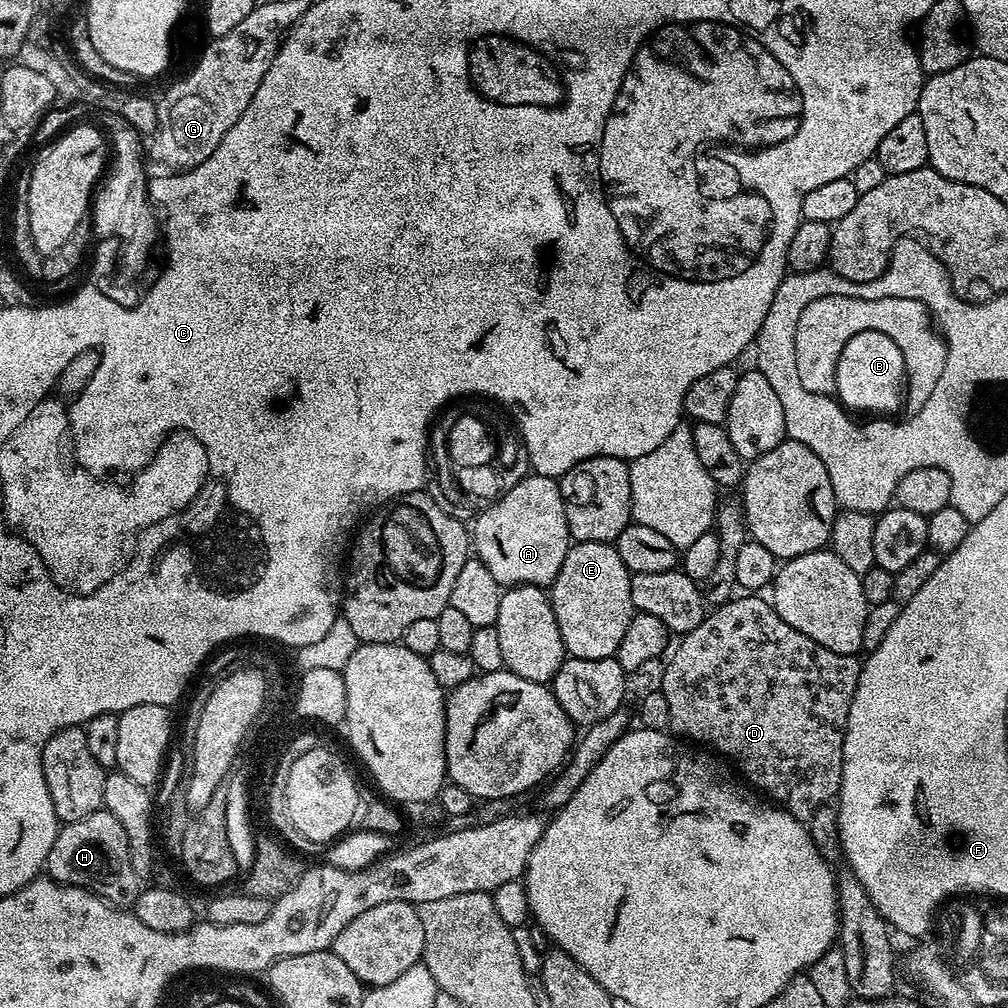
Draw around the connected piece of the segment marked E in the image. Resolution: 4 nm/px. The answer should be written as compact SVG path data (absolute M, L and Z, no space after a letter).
M577 543L564 559L564 566L550 588L552 609L562 634L564 651L577 660L593 660L615 656L626 628L630 626L634 609L632 607L632 577L622 562L618 550L612 544Z

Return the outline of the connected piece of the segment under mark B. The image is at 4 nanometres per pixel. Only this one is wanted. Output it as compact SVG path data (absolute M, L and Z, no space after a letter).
M862 332L862 334L858 334L856 338L852 338L850 342L848 342L848 346L842 350L842 354L836 358L836 374L838 374L838 390L840 390L840 398L842 398L842 402L844 402L844 406L846 406L846 410L850 412L850 414L854 414L854 416L862 416L864 414L864 410L868 408L870 410L870 414L872 416L884 416L884 418L888 418L888 424L890 424L890 418L894 418L894 422L896 422L896 426L902 426L904 424L904 386L900 384L900 354L898 354L898 350L896 350L896 346L892 344L892 340L890 338L886 338L884 334L878 334L878 332Z

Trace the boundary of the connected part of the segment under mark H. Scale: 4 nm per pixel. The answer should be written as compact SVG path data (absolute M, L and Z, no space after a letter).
M106 810L86 814L86 818L64 824L57 831L46 872L60 884L75 884L77 888L89 889L117 906L135 905L142 890L142 877L132 865L126 830L122 828L122 822Z

